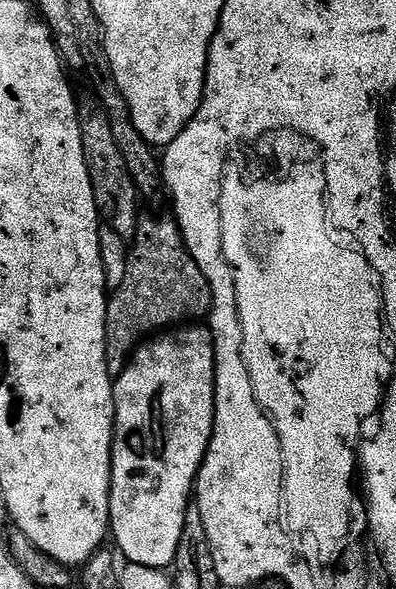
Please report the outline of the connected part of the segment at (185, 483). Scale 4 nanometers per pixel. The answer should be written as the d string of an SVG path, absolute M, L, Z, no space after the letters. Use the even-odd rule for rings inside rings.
M186 323L181 327L162 331L153 339L147 339L134 350L126 369L114 381L114 442L110 456L110 528L112 541L118 544L117 552L127 557L131 566L144 569L169 570L177 559L181 532L184 529L186 509L192 504L192 494L196 489L198 472L210 446L210 436L214 433L214 334L202 323Z

